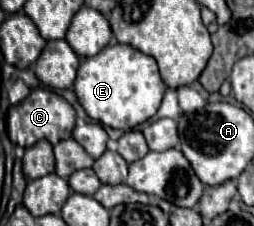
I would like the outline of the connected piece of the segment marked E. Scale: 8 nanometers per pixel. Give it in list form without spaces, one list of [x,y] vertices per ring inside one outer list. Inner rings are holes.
[[[117,42],[109,44],[99,54],[85,58],[75,78],[75,94],[83,110],[95,122],[125,132],[133,130],[157,112],[163,92],[165,84],[159,76],[157,62],[139,50]]]

